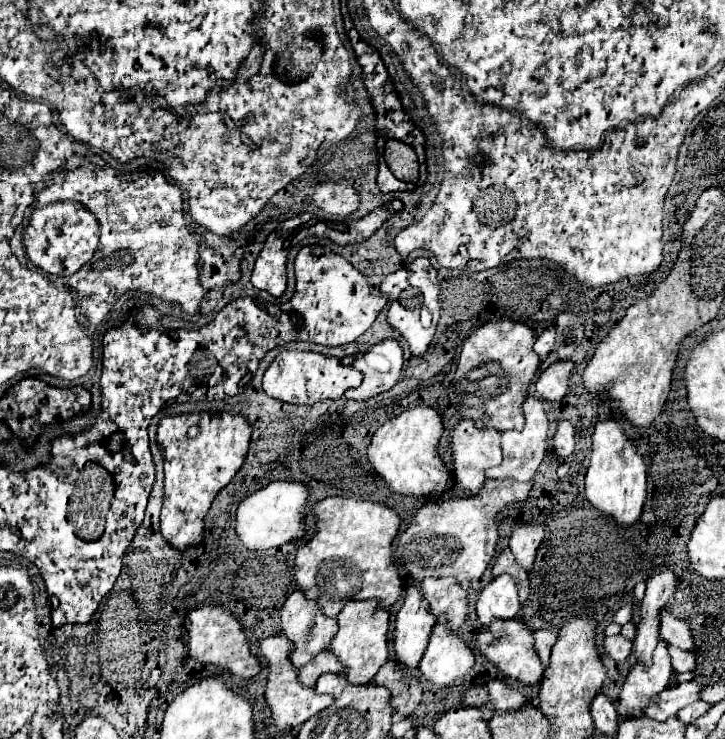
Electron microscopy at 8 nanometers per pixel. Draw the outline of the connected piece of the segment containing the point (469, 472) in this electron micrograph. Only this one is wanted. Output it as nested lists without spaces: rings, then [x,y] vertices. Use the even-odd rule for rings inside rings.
[[[461,420],[451,436],[453,474],[459,484],[477,494],[485,484],[485,470],[501,462],[501,432],[479,430],[471,420]]]

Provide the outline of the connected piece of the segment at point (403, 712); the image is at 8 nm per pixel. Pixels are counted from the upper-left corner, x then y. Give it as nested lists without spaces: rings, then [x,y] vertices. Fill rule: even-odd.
[[[389,660],[379,674],[375,676],[375,684],[385,686],[391,690],[393,698],[391,698],[391,706],[395,708],[397,716],[411,716],[413,710],[421,704],[421,696],[423,696],[423,688],[421,688],[421,680],[417,676],[413,676],[411,672],[401,670],[399,662]]]

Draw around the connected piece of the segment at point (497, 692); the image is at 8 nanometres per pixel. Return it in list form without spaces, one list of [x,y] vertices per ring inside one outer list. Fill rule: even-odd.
[[[489,680],[487,682],[489,698],[491,698],[491,708],[493,710],[517,710],[529,704],[529,696],[515,690],[513,686],[505,684],[503,680]]]

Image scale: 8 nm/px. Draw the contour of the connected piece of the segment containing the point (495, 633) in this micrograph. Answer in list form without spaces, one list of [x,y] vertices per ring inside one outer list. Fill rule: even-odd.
[[[495,620],[491,628],[481,628],[475,632],[475,640],[479,642],[479,650],[487,656],[495,666],[499,666],[509,678],[519,680],[521,684],[537,684],[543,678],[543,664],[533,648],[533,632],[519,620]]]

